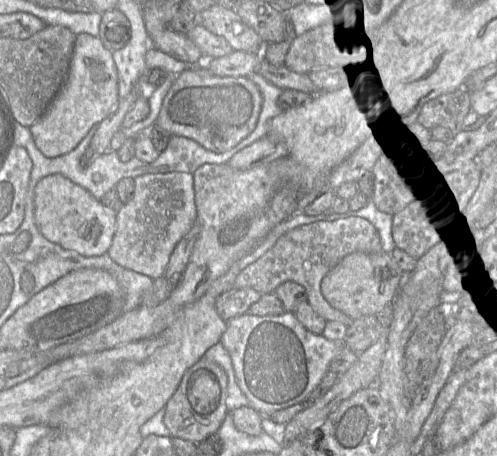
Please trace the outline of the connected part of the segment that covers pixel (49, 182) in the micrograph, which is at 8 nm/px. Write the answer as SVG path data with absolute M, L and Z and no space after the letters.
M62 174L40 179L34 190L34 218L41 234L61 247L83 256L100 256L111 246L117 213L105 207L89 191Z

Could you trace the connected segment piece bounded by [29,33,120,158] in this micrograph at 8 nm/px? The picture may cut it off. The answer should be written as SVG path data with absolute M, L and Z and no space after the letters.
M87 33L76 35L67 79L43 115L30 126L37 148L47 158L54 158L72 151L89 130L98 125L118 104L118 72L112 52L106 49L98 36Z

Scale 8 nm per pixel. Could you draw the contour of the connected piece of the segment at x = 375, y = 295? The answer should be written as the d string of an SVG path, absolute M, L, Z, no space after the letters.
M353 252L342 258L322 279L321 294L335 309L352 320L375 315L387 304L392 304L398 294L403 271L389 253Z

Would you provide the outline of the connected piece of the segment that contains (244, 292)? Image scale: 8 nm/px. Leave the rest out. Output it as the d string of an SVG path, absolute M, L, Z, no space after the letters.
M232 288L217 297L215 309L223 320L229 321L247 313L249 307L258 301L261 295L252 288Z

